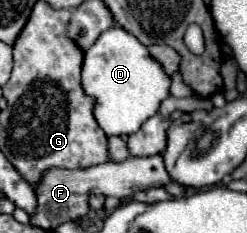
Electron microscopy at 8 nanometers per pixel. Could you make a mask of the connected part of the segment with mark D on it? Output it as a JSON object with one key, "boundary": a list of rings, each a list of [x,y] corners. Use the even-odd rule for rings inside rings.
{"boundary":[[[118,25],[106,29],[84,53],[82,89],[94,97],[94,117],[106,135],[130,135],[138,131],[144,119],[158,113],[160,101],[168,97],[168,87],[170,77],[148,55],[148,47]]]}

